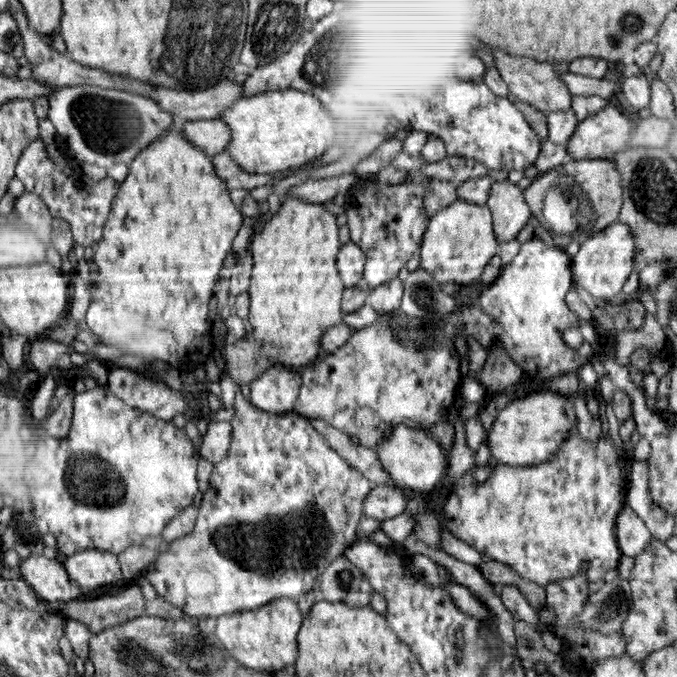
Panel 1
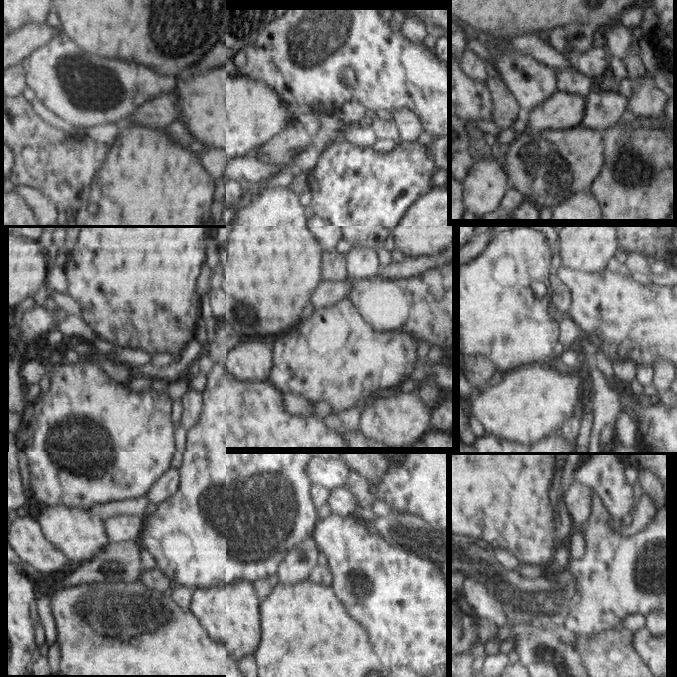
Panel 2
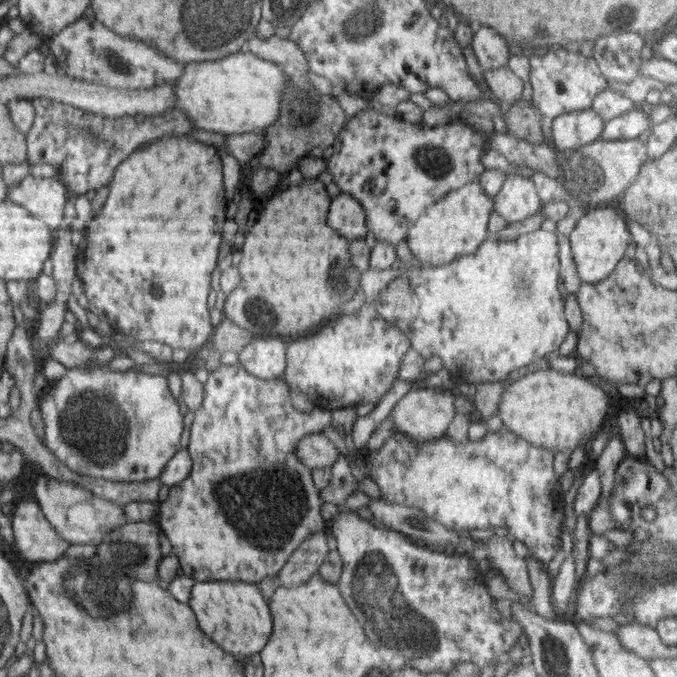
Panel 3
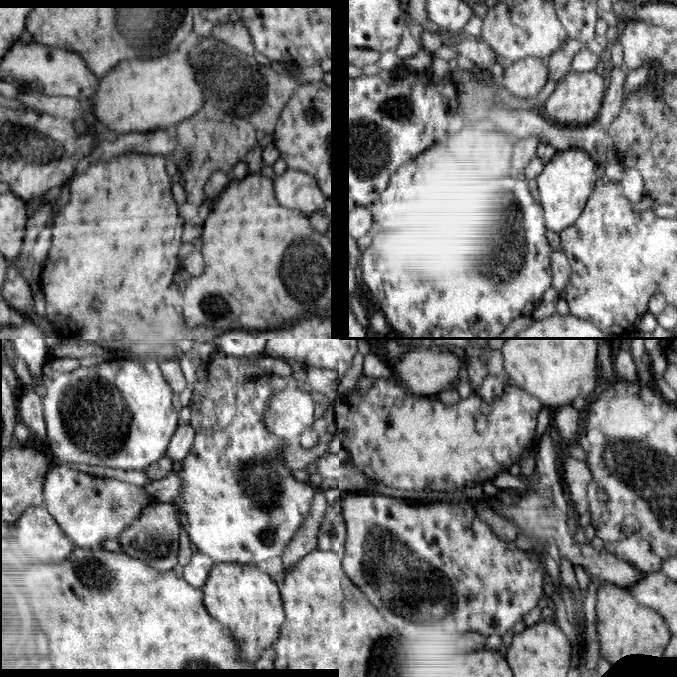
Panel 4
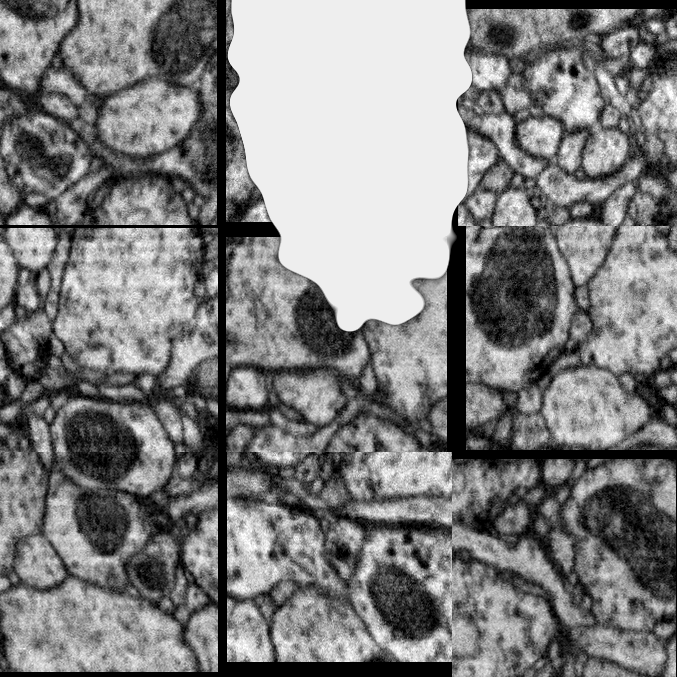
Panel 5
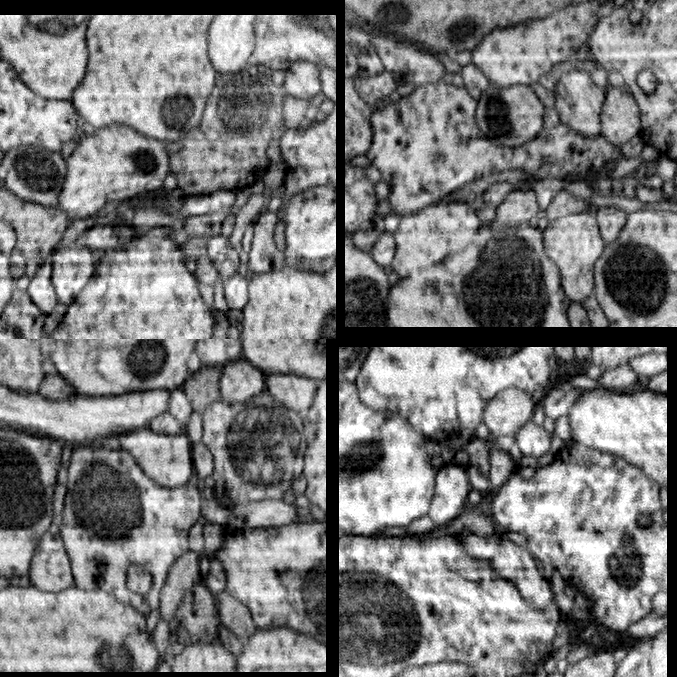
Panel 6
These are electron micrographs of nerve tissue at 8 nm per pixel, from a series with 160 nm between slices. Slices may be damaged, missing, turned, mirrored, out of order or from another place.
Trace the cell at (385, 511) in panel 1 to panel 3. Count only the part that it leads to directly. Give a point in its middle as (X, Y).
(316, 451)

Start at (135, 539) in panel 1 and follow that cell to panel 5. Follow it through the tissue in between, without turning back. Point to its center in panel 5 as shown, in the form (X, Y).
(102, 448)

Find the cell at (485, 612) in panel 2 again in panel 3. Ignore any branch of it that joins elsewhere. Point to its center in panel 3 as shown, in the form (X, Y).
(559, 655)

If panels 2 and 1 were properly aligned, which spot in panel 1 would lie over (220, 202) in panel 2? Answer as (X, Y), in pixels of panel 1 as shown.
(243, 233)

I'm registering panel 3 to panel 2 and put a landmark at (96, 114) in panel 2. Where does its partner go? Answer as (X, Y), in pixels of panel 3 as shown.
(120, 96)

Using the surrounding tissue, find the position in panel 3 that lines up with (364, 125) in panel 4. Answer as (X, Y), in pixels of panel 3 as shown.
(401, 159)

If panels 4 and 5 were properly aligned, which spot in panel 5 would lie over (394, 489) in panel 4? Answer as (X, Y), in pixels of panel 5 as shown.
(394, 512)

